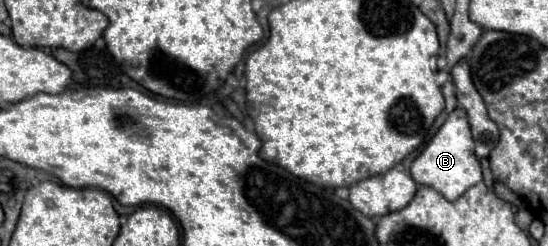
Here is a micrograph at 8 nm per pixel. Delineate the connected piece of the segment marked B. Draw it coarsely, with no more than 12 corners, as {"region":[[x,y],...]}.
{"region":[[455,109],[411,163],[419,185],[455,201],[477,185],[481,165]]}

